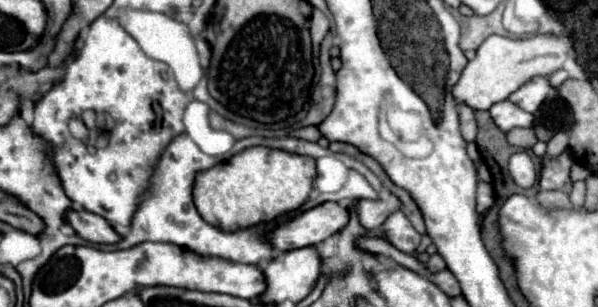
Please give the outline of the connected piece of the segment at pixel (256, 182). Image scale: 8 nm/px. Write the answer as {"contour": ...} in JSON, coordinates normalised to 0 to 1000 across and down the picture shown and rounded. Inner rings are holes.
{"contour":[[[425,476],[388,508],[381,528],[338,560],[324,606],[324,664],[331,664],[334,704],[351,736],[391,756],[435,723],[455,723],[458,710],[502,678],[522,625],[525,580],[525,515]]]}

